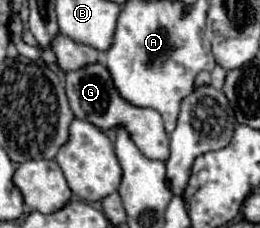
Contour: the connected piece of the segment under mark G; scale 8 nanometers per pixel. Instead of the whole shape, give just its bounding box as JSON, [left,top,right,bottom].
[66,63,168,161]

